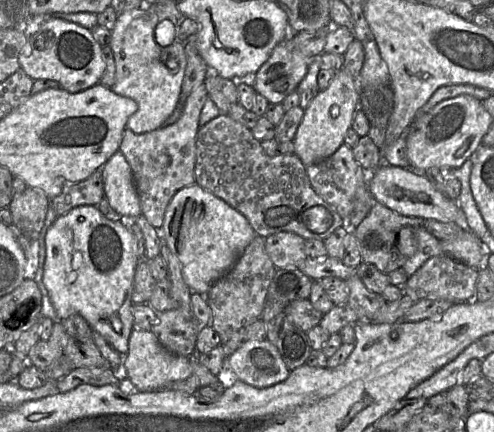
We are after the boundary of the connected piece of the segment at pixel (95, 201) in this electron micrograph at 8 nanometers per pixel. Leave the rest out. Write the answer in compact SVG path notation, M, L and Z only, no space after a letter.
M97 168L85 180L66 186L58 196L50 199L50 205L61 216L78 206L97 206L103 197L102 168Z

